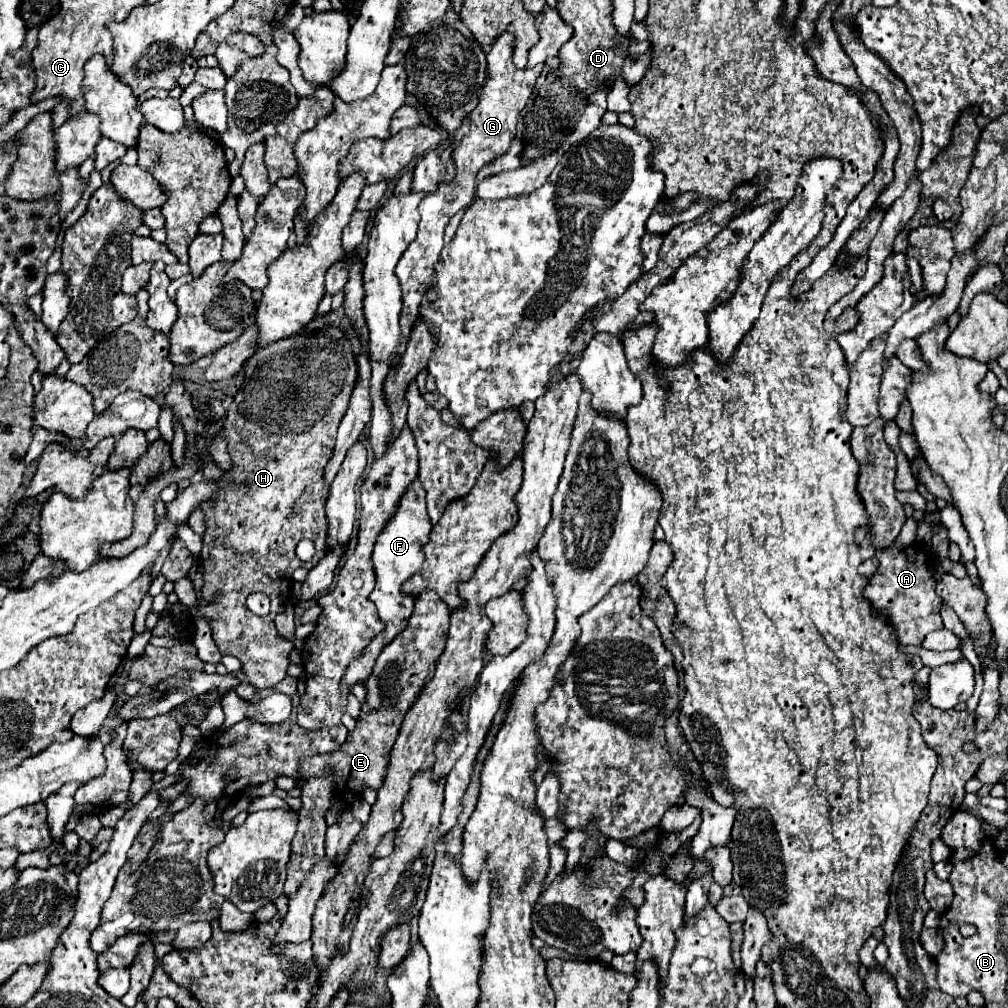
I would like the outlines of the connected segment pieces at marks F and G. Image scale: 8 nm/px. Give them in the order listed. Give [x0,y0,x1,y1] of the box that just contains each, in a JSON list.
[[342,480,432,696],[394,34,546,364]]

